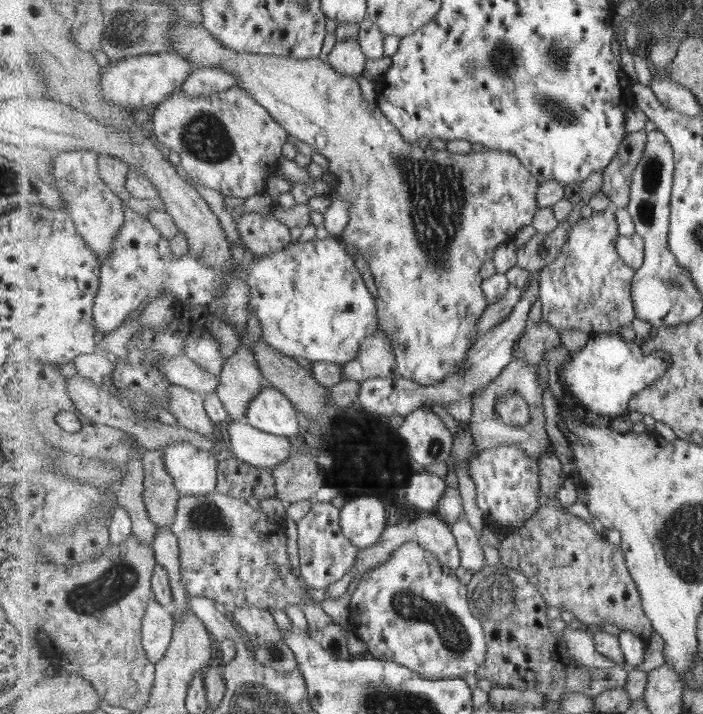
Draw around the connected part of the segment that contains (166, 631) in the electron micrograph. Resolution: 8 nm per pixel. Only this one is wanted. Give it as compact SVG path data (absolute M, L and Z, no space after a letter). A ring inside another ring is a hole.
M152 599L141 620L141 644L147 652L149 662L157 664L170 648L174 630L174 616L164 606Z

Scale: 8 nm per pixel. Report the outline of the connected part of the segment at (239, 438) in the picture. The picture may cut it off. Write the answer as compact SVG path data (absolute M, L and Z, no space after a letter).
M231 420L228 425L230 448L239 459L254 467L272 469L293 456L289 437L278 437L251 426L246 420Z

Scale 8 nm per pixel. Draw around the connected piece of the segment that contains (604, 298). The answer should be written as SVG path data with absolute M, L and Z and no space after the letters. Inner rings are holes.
M612 206L593 212L590 217L579 218L555 262L539 272L541 320L551 323L559 334L578 328L591 338L603 333L619 334L623 326L632 326L637 317L632 292L636 270L619 258L618 228Z

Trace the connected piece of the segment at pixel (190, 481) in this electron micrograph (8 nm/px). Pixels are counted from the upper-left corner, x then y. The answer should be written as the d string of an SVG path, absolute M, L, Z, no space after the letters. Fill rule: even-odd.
M188 442L169 444L162 450L182 497L206 496L217 490L219 463L212 451L201 451Z

